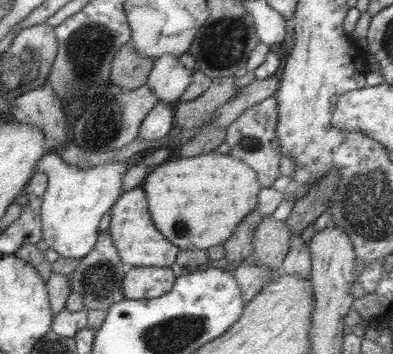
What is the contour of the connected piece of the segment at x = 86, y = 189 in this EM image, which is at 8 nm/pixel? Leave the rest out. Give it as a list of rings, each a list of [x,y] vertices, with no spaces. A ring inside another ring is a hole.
[[[47,151],[37,161],[35,171],[42,172],[46,176],[46,189],[40,204],[41,239],[47,244],[47,248],[54,250],[61,258],[73,258],[81,260],[93,250],[97,241],[98,224],[101,217],[115,204],[117,197],[122,193],[123,174],[127,170],[125,161],[105,161],[89,168],[80,169],[68,165],[57,153]]]

